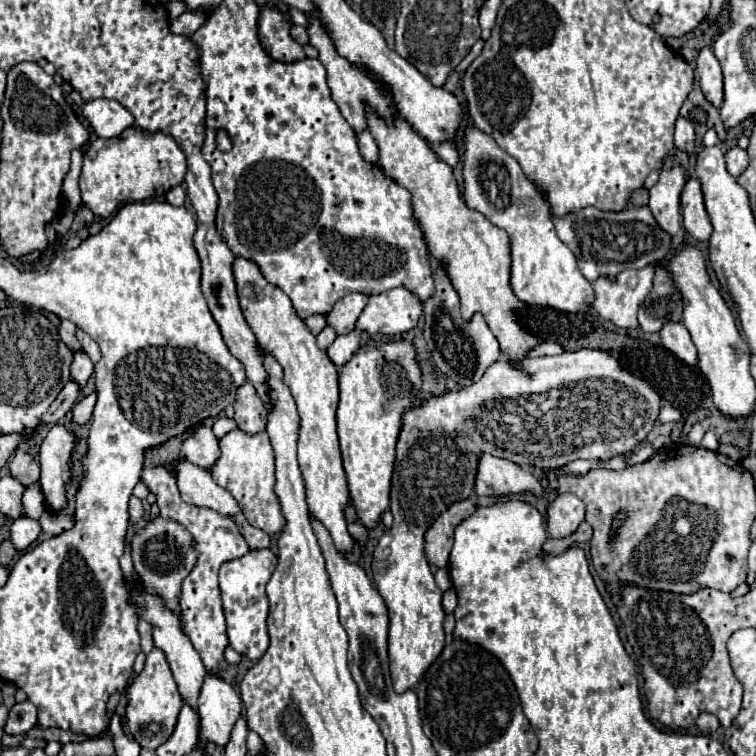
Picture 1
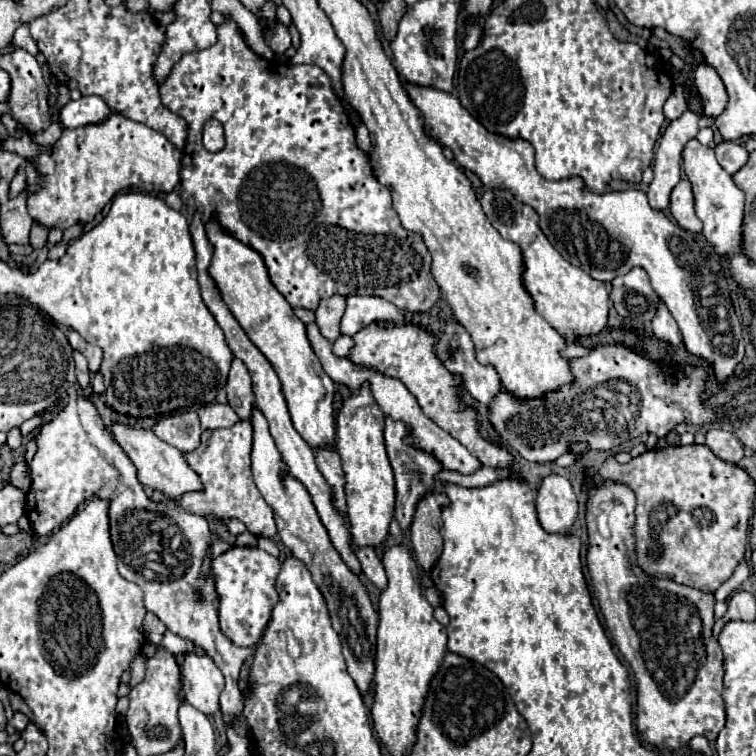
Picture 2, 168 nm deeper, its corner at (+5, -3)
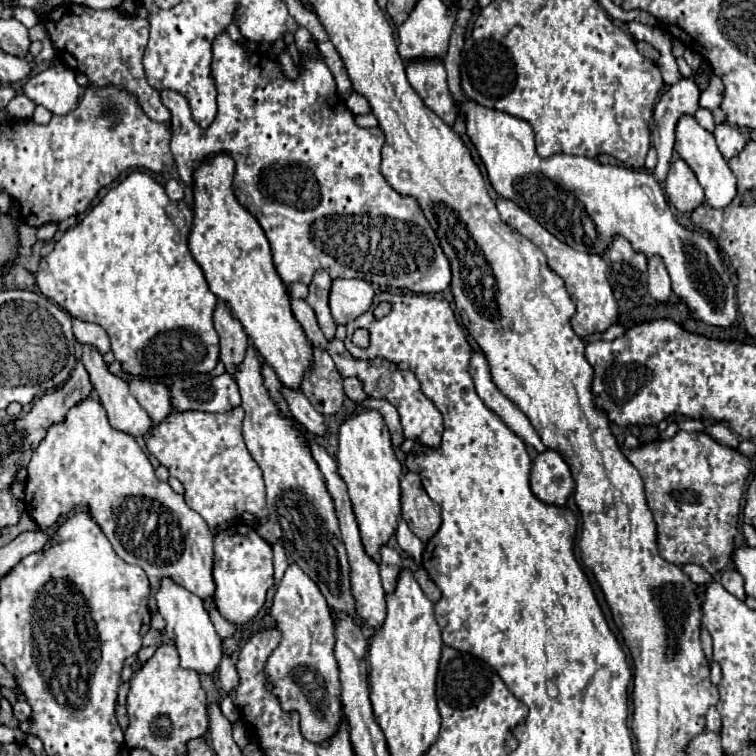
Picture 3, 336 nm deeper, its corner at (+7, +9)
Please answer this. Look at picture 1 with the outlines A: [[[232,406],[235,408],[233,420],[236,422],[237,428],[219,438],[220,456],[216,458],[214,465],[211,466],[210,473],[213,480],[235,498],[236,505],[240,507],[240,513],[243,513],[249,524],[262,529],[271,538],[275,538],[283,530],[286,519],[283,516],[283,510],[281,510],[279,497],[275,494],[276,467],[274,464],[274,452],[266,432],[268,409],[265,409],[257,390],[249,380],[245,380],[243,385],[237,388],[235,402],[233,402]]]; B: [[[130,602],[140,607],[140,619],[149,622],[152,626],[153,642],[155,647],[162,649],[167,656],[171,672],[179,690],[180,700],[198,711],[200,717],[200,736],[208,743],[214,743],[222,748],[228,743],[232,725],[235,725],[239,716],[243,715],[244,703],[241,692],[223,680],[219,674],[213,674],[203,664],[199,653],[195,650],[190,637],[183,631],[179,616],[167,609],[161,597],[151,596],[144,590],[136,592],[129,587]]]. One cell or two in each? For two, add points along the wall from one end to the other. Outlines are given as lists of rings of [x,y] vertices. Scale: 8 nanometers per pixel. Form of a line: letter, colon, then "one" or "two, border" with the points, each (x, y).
A: two, border (237, 428), (241, 428), (249, 433), (265, 430)
B: two, border (208, 671), (203, 677), (198, 692), (198, 710)

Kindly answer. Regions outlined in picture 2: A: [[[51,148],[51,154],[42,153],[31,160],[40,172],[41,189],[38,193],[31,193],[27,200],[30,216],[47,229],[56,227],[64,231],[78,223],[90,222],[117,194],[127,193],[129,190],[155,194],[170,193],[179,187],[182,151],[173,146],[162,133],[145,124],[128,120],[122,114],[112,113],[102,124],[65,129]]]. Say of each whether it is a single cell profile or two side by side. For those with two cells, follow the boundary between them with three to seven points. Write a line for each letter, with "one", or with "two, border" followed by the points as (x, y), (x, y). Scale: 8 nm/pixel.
A: one

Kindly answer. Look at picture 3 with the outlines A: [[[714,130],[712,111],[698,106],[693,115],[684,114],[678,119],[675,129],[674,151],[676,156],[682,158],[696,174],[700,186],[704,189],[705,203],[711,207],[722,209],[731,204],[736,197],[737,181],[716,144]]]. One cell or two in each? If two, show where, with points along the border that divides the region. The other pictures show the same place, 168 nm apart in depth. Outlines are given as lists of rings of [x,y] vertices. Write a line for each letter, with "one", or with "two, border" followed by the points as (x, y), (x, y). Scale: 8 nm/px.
A: two, border (693, 114), (695, 119), (712, 133)

